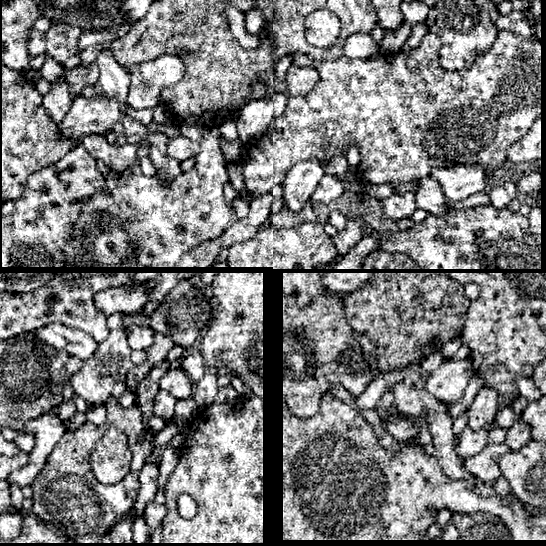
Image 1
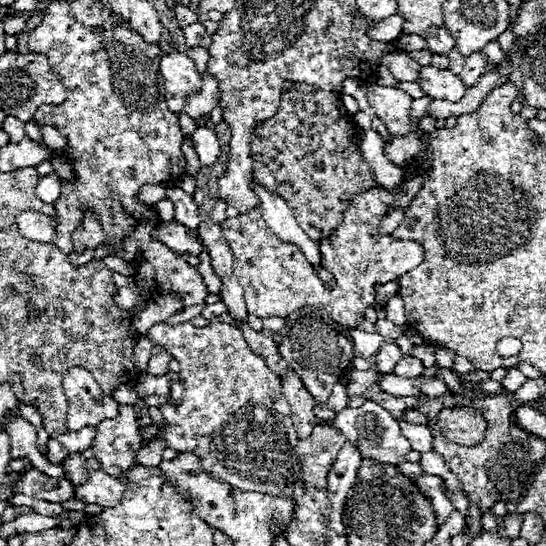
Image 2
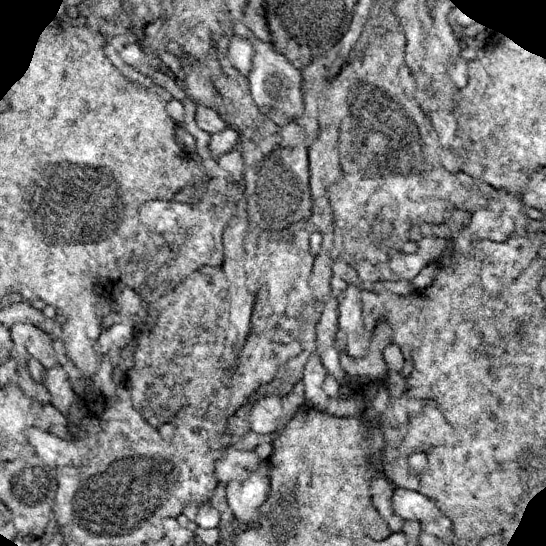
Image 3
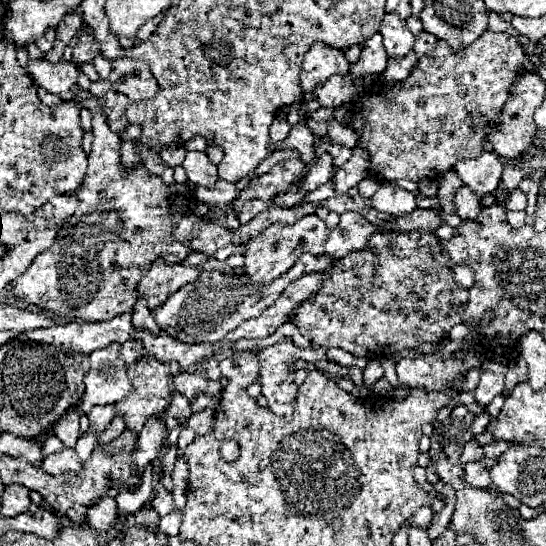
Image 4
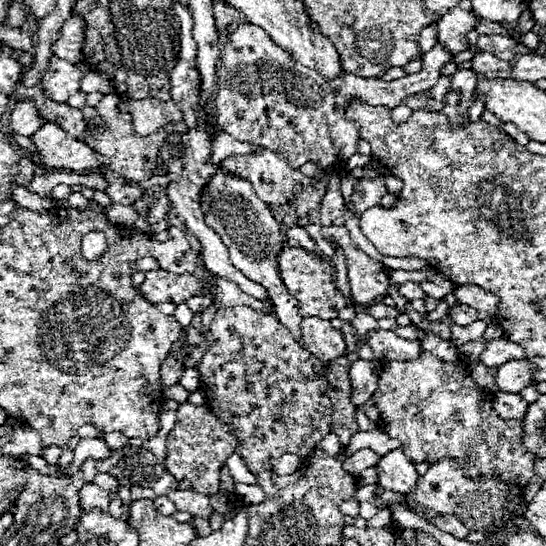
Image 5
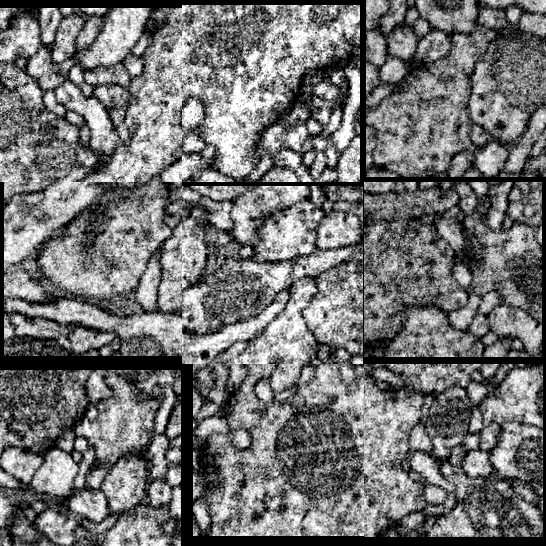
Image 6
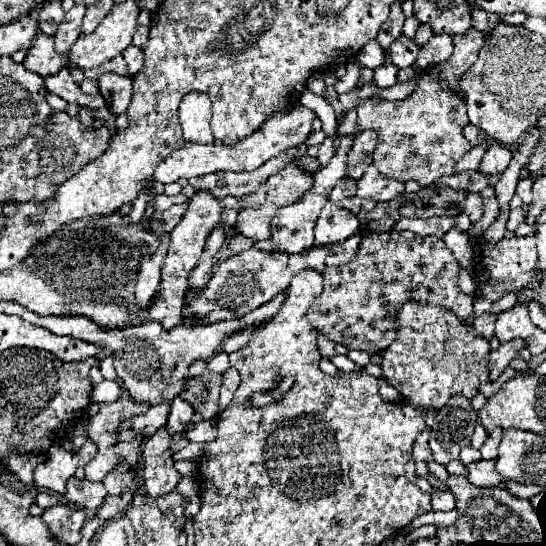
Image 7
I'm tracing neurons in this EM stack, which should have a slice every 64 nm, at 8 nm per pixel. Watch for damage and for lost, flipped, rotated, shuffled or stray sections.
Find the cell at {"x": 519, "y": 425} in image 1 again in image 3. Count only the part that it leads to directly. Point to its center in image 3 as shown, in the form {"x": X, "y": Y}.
{"x": 6, "y": 372}

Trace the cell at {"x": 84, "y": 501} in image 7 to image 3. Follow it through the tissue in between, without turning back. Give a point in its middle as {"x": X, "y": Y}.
{"x": 145, "y": 3}

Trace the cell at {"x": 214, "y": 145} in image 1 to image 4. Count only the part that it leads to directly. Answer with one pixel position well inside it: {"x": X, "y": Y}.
{"x": 125, "y": 222}

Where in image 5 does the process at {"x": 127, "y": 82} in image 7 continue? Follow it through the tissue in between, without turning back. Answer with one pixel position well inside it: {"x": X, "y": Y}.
{"x": 433, "y": 100}

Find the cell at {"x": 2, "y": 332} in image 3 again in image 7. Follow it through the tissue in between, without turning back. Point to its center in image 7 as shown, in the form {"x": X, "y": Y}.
{"x": 482, "y": 473}

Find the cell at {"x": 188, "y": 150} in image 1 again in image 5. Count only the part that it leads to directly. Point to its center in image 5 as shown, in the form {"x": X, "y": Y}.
{"x": 366, "y": 194}

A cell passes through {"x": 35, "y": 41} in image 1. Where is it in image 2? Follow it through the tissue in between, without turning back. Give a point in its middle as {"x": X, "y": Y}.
{"x": 45, "y": 507}

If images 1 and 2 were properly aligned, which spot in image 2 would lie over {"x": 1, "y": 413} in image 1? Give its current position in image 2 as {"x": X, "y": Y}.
{"x": 419, "y": 533}

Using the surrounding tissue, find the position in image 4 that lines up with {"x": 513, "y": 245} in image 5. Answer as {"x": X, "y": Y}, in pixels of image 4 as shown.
{"x": 268, "y": 31}

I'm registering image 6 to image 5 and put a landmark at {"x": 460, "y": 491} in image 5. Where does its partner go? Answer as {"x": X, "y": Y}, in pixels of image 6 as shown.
{"x": 509, "y": 102}

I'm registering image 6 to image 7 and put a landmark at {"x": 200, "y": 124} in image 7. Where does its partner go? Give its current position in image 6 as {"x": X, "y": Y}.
{"x": 195, "y": 128}

